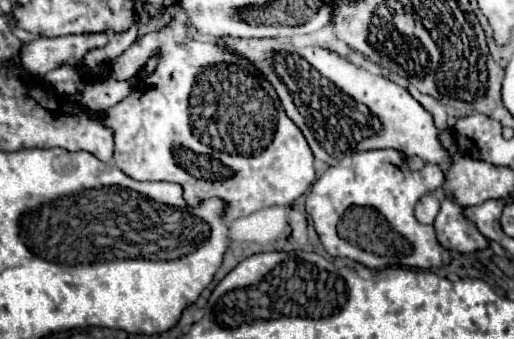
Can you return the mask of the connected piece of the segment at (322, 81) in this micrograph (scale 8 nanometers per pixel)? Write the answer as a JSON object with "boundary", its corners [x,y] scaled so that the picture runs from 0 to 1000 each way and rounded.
{"boundary":[[[432,115],[440,139],[463,150],[463,162],[479,162],[490,186],[502,186],[502,204],[518,221],[529,257],[541,268],[549,292],[549,316],[556,339],[584,375],[591,392],[611,463],[630,481],[658,481],[677,451],[700,451],[720,440],[770,440],[790,463],[813,457],[825,481],[864,487],[879,481],[891,451],[875,451],[852,410],[852,381],[837,351],[837,333],[782,257],[763,245],[759,233],[724,215],[708,198],[681,186],[650,150],[626,139],[572,139],[560,127],[545,127],[533,115]]]}

